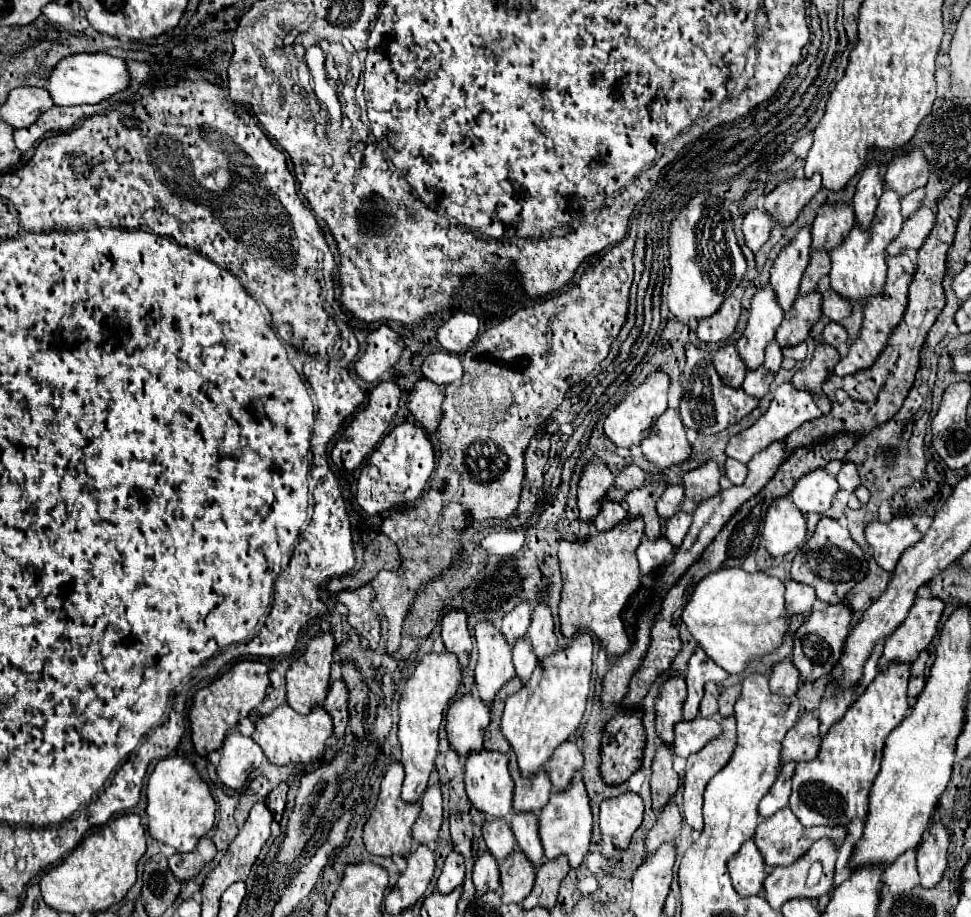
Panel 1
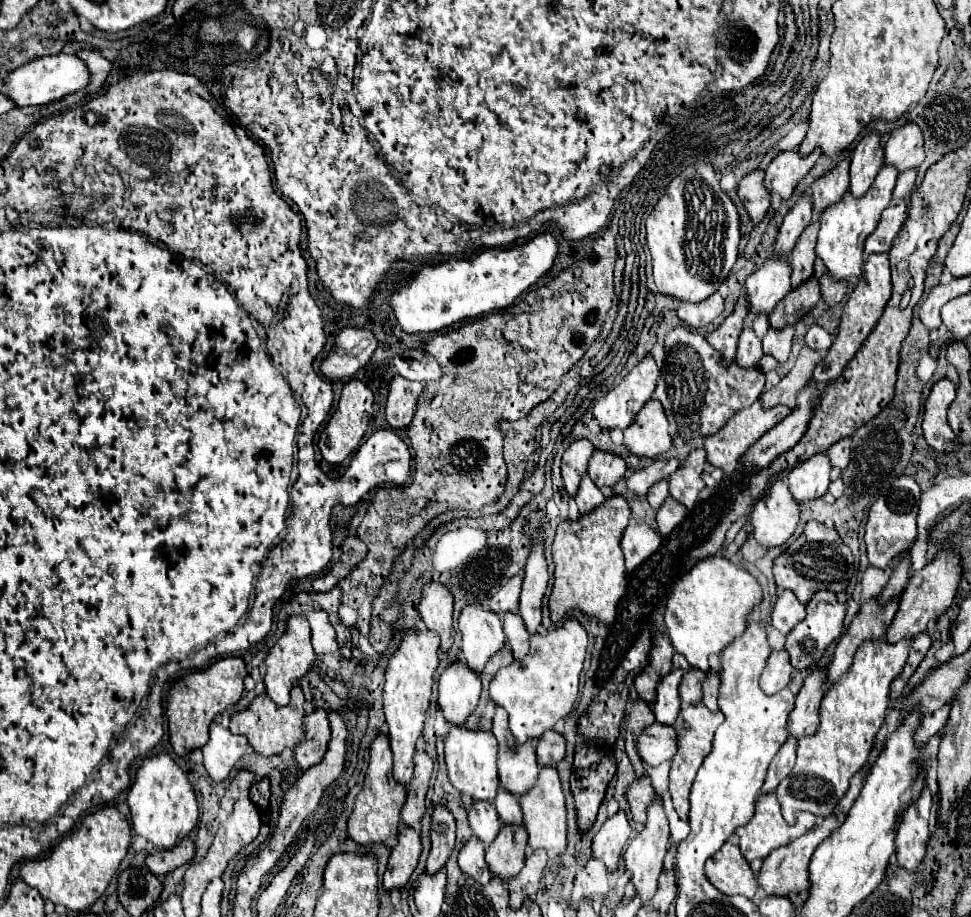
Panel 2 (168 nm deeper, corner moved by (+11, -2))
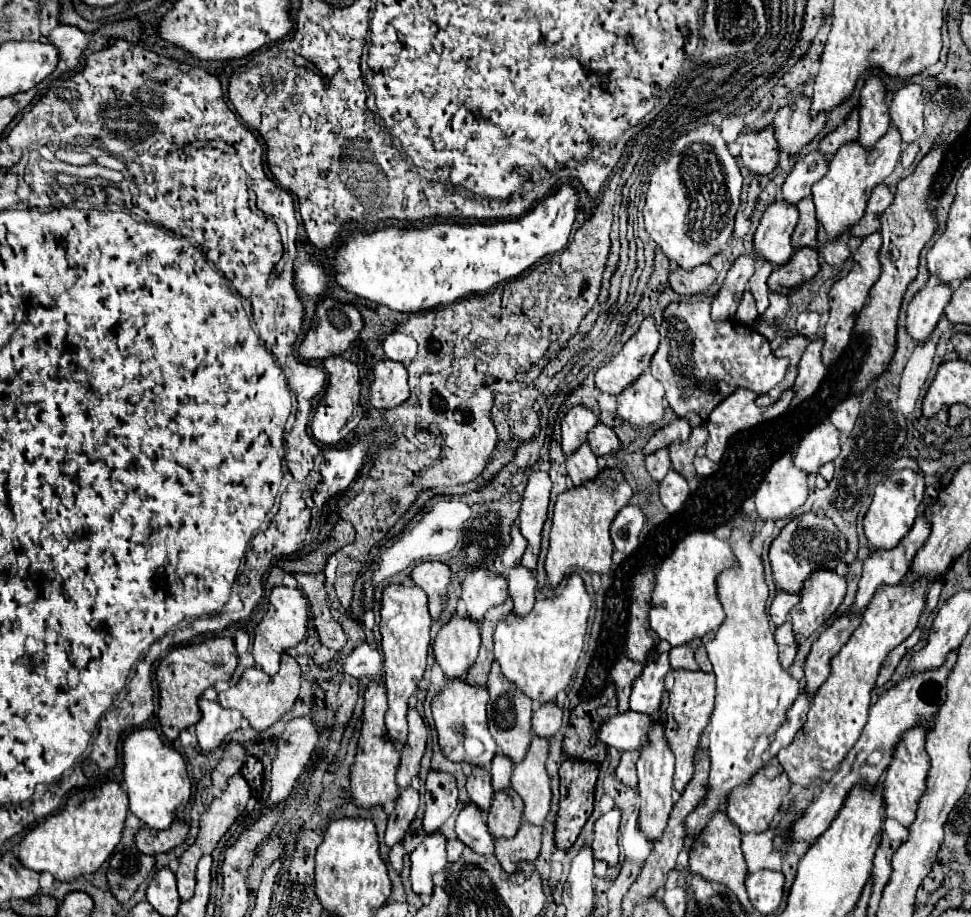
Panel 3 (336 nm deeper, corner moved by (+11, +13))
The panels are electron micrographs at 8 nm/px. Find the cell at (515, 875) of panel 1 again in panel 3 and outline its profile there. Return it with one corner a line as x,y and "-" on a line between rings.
508,789
506,793
496,793
488,813
490,835
494,839
500,837
512,839
522,823
522,811
524,811
524,801
514,793
514,789

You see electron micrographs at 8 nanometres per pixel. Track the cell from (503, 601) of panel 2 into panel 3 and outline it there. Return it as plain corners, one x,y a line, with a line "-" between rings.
514,525
510,535
512,535
512,543
506,547
506,553
495,558
494,566
497,574
506,574
508,569
518,567
522,561
522,553
526,551
526,539
522,537
518,525

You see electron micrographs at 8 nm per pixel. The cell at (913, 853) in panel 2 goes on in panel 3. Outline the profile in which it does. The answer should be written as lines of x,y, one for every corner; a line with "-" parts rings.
914,729
906,743
898,745
898,753
894,753
894,761
886,769
884,777
884,801
886,801
886,817
900,821
904,827
910,827
916,819
918,801
926,791
926,777
930,769
930,757
926,753
926,731
928,729

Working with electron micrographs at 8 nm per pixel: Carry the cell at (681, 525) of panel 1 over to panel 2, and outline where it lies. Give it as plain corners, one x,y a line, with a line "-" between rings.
668,496
656,516
658,530
662,532
662,536
668,536
684,520
684,516
686,516
686,506
680,504
678,500
674,500
672,496

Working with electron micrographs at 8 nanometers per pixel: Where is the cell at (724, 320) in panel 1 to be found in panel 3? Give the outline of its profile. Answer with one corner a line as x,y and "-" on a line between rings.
700,265
698,269
684,271
684,269
674,269
670,273
670,285
678,295
684,297
696,297
696,295
706,295
710,293
712,285
716,283
716,271
710,265

